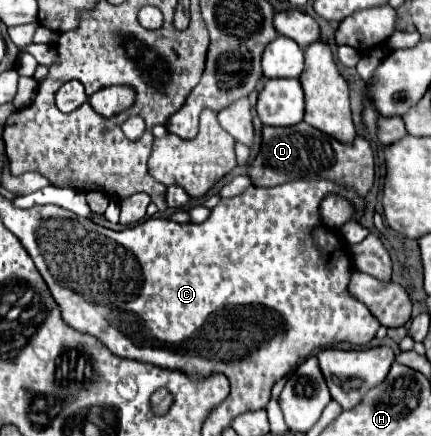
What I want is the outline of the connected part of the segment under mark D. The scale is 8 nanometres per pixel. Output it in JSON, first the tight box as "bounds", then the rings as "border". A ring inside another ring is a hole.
{"bounds":[248,122,374,196],"border":[[[306,122],[286,128],[262,126],[262,146],[248,170],[248,178],[254,186],[278,186],[290,180],[326,178],[344,186],[354,186],[358,194],[366,196],[374,184],[374,156],[368,140],[358,134],[350,144],[344,144]]]}

